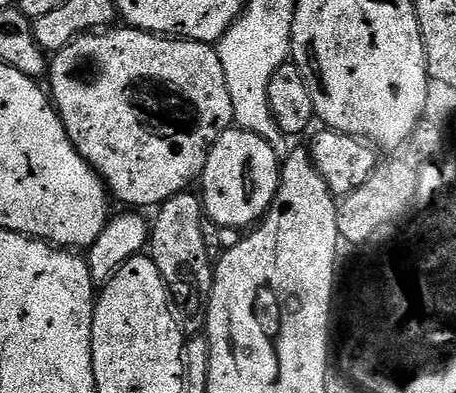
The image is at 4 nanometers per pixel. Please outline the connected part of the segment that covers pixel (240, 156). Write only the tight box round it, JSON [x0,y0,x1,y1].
[200,128,280,228]

